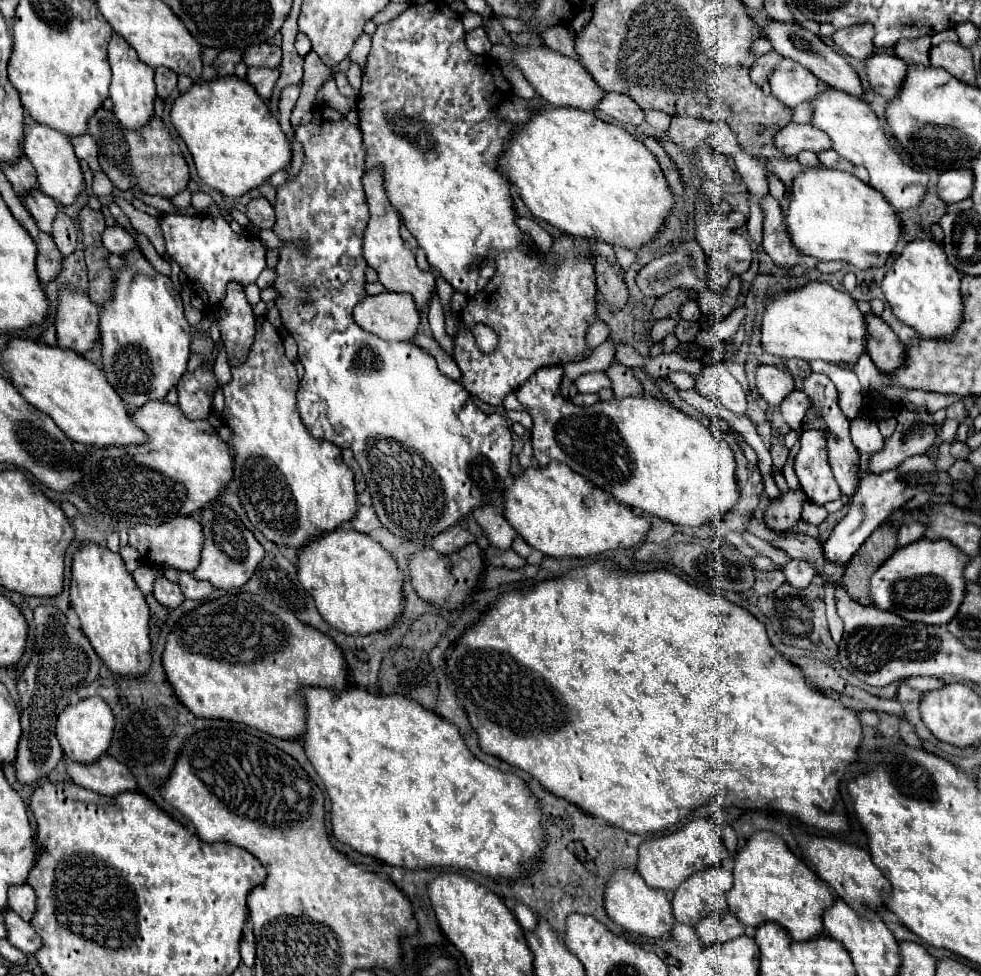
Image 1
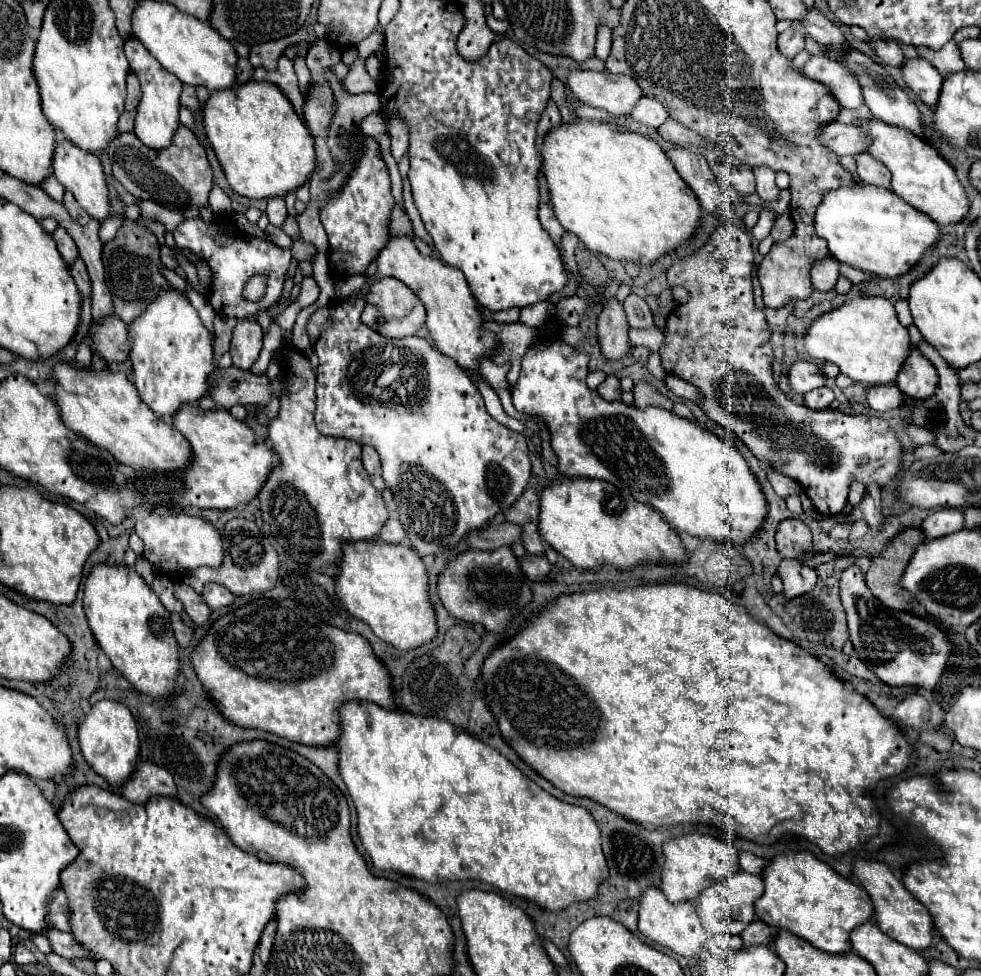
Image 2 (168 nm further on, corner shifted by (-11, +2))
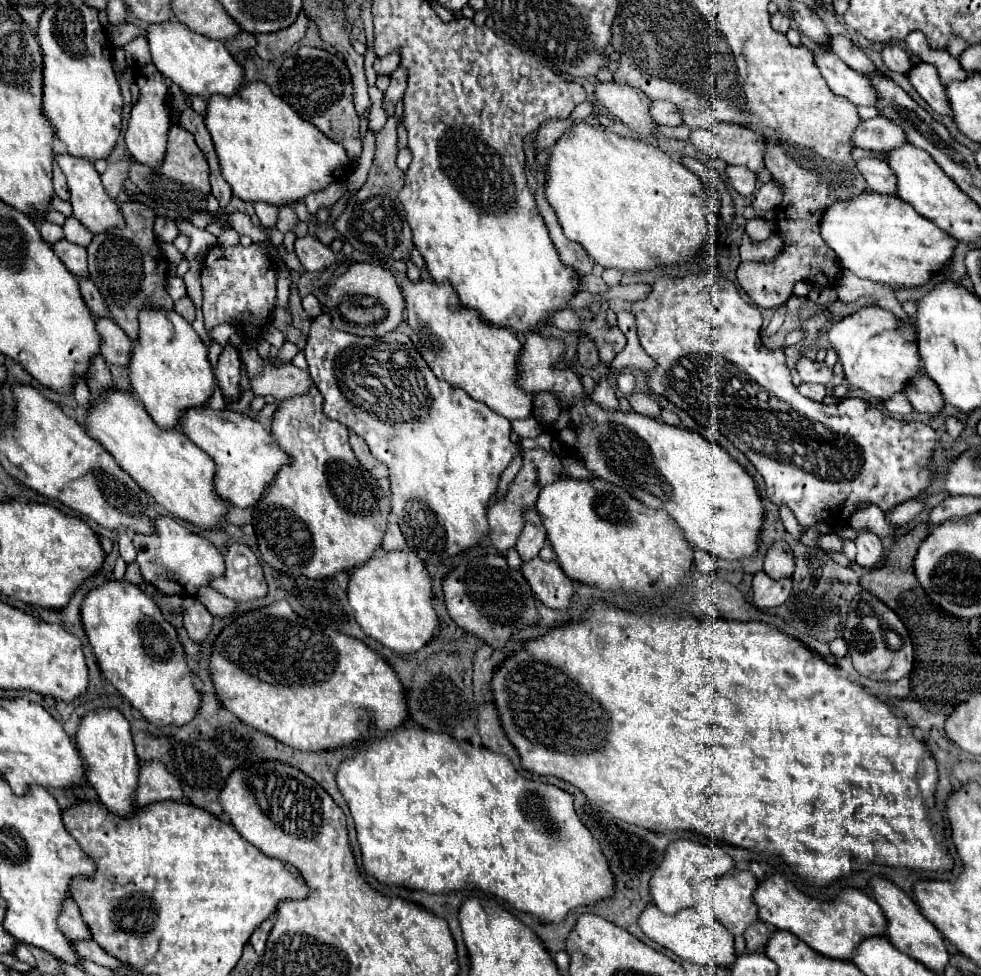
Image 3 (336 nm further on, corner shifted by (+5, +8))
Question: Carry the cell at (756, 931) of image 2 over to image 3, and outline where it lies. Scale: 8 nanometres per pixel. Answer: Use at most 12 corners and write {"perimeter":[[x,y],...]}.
{"perimeter":[[764,922],[748,928],[746,950],[764,952],[770,930]]}

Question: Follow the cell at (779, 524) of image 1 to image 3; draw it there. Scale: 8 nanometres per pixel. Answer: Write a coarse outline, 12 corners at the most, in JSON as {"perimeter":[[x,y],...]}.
{"perimeter":[[776,542],[764,572],[772,580],[792,578],[794,558],[786,542]]}

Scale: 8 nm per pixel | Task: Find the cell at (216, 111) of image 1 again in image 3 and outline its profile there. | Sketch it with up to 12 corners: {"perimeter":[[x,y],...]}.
{"perimeter":[[262,82],[204,124],[246,202],[302,202],[350,166]]}

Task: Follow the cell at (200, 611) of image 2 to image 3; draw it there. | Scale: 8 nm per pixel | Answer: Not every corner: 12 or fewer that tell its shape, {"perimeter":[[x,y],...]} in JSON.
{"perimeter":[[192,596],[184,598],[184,628],[202,644],[212,614]]}

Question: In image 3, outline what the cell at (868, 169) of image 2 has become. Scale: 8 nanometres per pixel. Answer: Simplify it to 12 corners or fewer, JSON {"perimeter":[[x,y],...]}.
{"perimeter":[[878,158],[858,160],[872,192],[896,194],[896,176]]}

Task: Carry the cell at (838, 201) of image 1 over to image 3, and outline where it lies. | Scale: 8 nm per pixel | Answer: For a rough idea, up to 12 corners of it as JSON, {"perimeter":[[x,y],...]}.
{"perimeter":[[898,196],[838,200],[822,238],[858,278],[924,286],[956,240]]}

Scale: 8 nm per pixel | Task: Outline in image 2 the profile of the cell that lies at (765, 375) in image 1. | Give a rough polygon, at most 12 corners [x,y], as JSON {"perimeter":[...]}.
{"perimeter":[[798,360],[788,370],[790,388],[806,394],[824,386],[816,362]]}

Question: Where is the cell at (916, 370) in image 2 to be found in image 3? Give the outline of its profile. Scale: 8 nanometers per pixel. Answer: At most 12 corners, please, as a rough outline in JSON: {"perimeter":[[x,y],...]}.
{"perimeter":[[926,374],[904,394],[916,412],[938,414],[944,398]]}

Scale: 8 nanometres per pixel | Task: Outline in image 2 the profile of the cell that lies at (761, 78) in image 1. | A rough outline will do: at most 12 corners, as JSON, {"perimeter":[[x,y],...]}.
{"perimeter":[[788,28],[778,36],[778,50],[794,58],[804,50],[804,34]]}

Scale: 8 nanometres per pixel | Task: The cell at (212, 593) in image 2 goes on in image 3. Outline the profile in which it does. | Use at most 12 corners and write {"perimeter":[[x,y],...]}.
{"perimeter":[[210,586],[196,598],[218,618],[234,614],[238,602]]}

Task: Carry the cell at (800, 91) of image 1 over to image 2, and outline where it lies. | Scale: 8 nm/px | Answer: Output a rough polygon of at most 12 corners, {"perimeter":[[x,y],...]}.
{"perimeter":[[810,56],[802,74],[844,108],[864,104],[856,76],[826,56]]}

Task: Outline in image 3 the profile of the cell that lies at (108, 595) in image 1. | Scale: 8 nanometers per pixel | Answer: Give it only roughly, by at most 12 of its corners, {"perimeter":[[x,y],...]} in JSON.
{"perimeter":[[130,582],[82,602],[104,678],[154,726],[200,690],[176,628]]}

